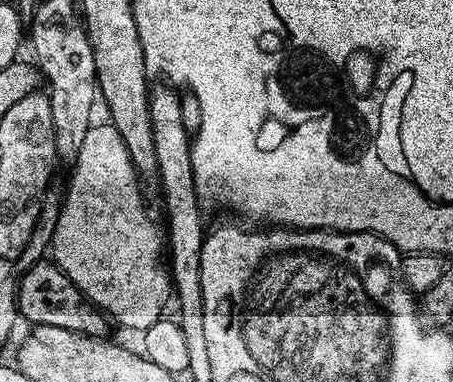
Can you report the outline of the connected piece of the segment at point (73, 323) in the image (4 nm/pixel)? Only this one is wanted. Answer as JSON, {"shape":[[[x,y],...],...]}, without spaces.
{"shape":[[[46,258],[39,260],[17,277],[16,287],[19,317],[30,326],[60,326],[60,330],[72,330],[85,336],[107,335],[107,317],[62,273],[57,263]]]}

